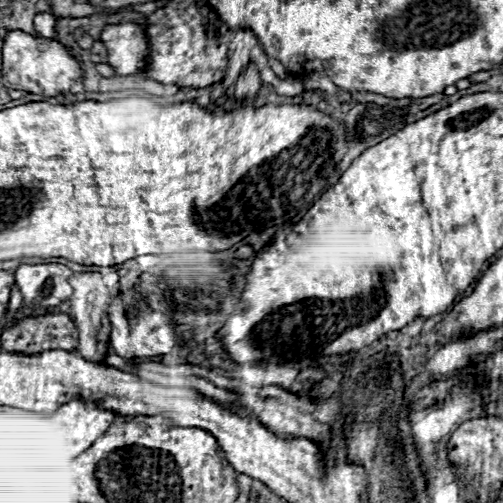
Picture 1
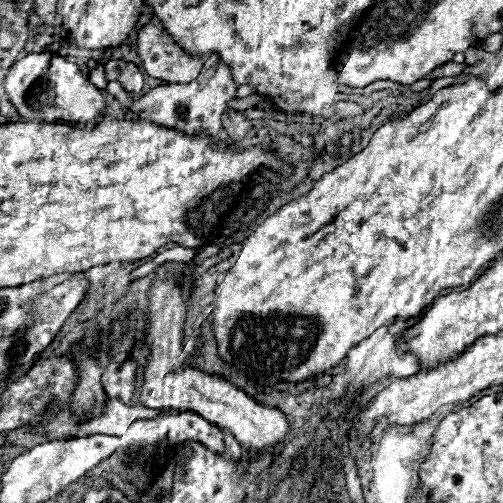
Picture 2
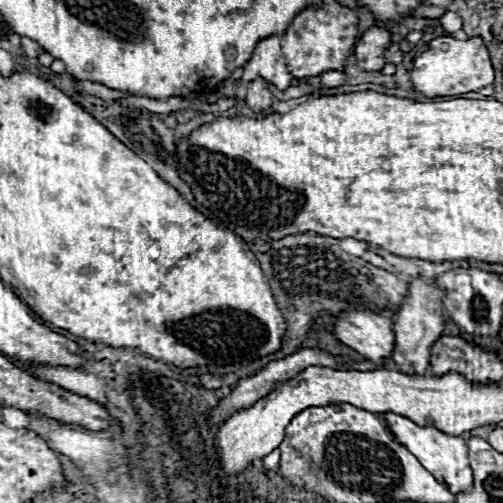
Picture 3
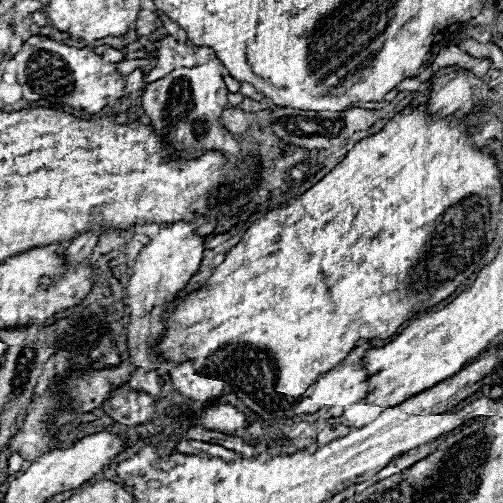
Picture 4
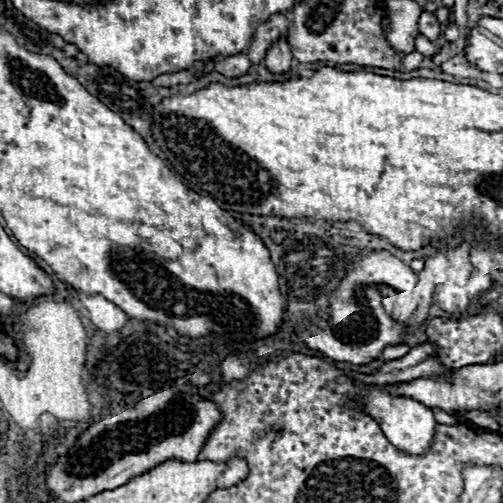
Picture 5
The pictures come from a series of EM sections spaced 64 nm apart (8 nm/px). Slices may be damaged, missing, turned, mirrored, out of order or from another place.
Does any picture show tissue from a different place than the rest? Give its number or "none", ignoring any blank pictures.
none

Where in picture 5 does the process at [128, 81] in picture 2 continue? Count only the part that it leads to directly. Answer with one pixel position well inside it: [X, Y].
[401, 15]

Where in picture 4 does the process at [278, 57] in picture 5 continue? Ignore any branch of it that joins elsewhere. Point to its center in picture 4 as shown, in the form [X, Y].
[235, 120]

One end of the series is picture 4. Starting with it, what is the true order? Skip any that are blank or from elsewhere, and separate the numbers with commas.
4, 2, 3, 1, 5

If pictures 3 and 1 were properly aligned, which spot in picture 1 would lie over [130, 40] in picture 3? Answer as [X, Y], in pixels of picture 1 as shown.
[380, 51]

